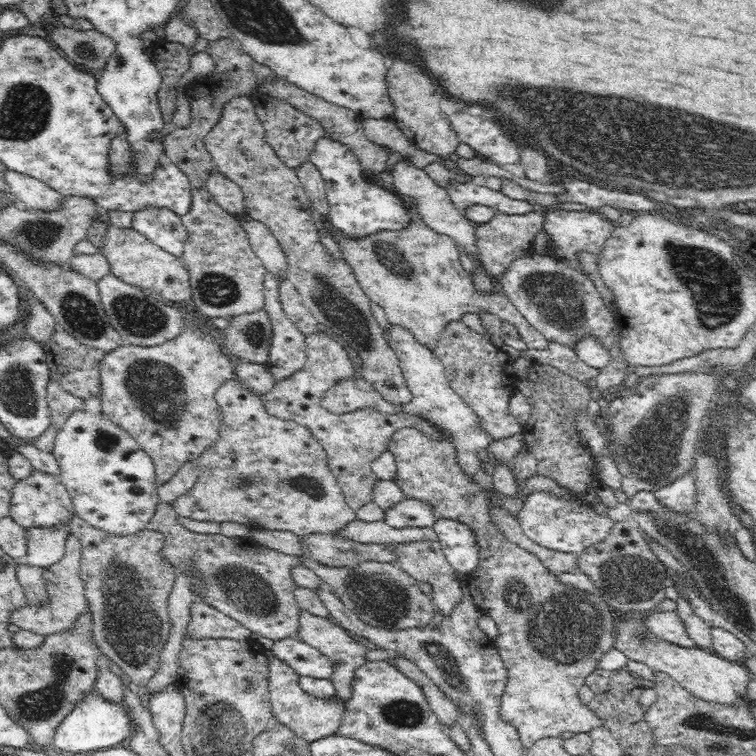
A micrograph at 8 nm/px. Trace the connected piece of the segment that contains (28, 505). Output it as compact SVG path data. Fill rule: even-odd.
M34 472L30 478L19 480L10 498L10 516L24 529L52 528L66 524L72 518L74 505L62 483L51 476Z

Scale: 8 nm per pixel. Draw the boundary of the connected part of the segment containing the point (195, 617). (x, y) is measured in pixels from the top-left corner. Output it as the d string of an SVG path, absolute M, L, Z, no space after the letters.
M202 601L192 604L187 636L193 637L193 640L204 640L204 638L218 640L220 638L248 641L251 640L251 633L251 630L248 630L248 627L242 623Z

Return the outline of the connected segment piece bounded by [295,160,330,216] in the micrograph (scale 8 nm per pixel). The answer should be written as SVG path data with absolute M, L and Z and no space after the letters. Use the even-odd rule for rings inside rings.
M308 160L297 166L295 173L311 200L313 210L318 210L320 214L328 216L330 208L329 203L326 202L326 180L323 180L318 167Z

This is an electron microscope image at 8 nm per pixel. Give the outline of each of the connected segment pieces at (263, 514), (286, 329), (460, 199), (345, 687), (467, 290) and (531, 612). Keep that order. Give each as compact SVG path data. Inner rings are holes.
M236 377L226 380L226 384L218 388L215 399L223 416L220 437L197 458L199 479L195 487L172 505L179 516L238 523L251 529L285 530L301 539L310 535L339 535L359 519L357 510L346 502L342 487L329 469L325 450L307 428L292 420L270 416L262 406L260 395L252 394L251 389Z
M272 280L264 284L265 311L273 329L269 359L265 363L275 382L294 376L306 364L306 337L286 315L280 303L280 283Z
M470 181L450 182L450 186L446 186L445 190L462 212L472 205L492 207L497 212L507 215L522 215L535 211L534 202L515 200L504 196L500 191L474 186Z
M300 610L299 616L300 628L295 637L325 653L330 658L330 661L334 662L334 672L329 680L335 688L335 696L347 701L352 692L356 670L366 663L365 654L370 649L356 642L346 629L332 619L320 618L304 610Z
M416 206L415 208L408 209L408 212L410 213L410 218L411 218L410 224L408 224L408 228L401 231L378 231L373 235L363 236L362 238L350 238L350 236L342 234L342 231L338 231L338 230L334 231L334 228L332 228L332 230L328 230L328 234L330 234L330 237L335 239L335 241L338 243L338 246L340 246L340 250L344 256L345 262L347 262L353 269L354 276L358 281L358 284L362 287L362 290L370 297L370 300L372 302L376 302L376 304L382 306L382 308L384 308L384 310L386 311L386 317L389 320L390 326L394 326L394 328L395 327L405 328L407 331L410 331L412 335L414 335L414 338L418 339L418 342L422 343L422 345L426 345L427 347L430 347L430 349L433 350L434 346L436 346L440 334L445 330L446 326L449 323L453 323L454 321L461 321L462 316L464 316L464 314L466 313L477 314L479 310L484 309L493 312L502 321L510 322L514 324L518 328L520 335L522 335L522 339L524 339L524 342L526 343L526 345L528 345L528 348L534 350L546 350L546 348L548 348L548 344L550 344L550 341L543 334L540 334L538 330L534 329L526 321L524 315L516 308L516 306L512 304L512 301L508 297L506 297L502 293L492 294L492 296L482 296L481 294L477 294L477 292L475 292L475 288L473 287L473 282L471 279L471 273L466 271L462 267L462 264L458 259L461 253L461 249L454 242L453 238L450 238L450 236L448 235L440 234L439 232L436 232L435 230L426 227L424 222L420 220L420 215L417 212ZM394 238L400 238L400 240L402 240L402 258L404 258L404 262L406 262L406 264L410 264L410 266L412 266L412 270L414 270L414 280L412 280L410 276L404 276L404 274L398 274L398 272L394 272L394 270L390 270L390 262L388 262L388 264L382 264L382 262L380 262L380 258L378 258L378 252L380 252L380 250L378 250L376 246L382 246L382 244L386 244L386 246L390 246L390 244L392 244L390 240L394 240Z
M400 428L394 432L388 444L389 452L395 458L396 472L393 481L401 488L406 499L421 500L430 505L436 520L458 520L474 533L479 548L479 564L475 572L464 578L464 585L478 588L485 600L482 608L496 618L500 638L496 647L502 654L508 668L510 679L502 694L502 717L516 725L520 739L526 748L535 741L547 737L560 738L564 732L589 733L593 728L602 726L601 720L583 705L578 692L586 680L598 669L599 663L607 652L614 648L614 610L595 593L588 593L555 580L554 574L538 561L533 553L524 548L509 544L500 534L488 514L490 494L482 492L474 482L470 482L461 466L457 454L448 439L433 440L420 429Z

